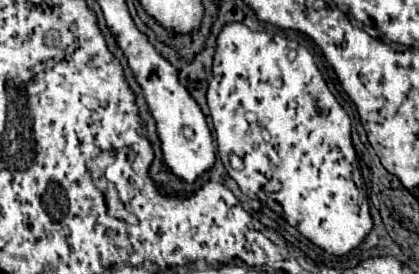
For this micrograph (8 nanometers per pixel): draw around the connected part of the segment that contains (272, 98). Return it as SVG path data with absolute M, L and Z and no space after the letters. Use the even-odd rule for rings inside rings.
M227 23L217 35L207 105L217 133L219 157L245 195L269 205L291 227L331 255L345 255L365 239L373 221L369 201L351 177L353 161L357 161L351 143L351 121L327 89L313 55L303 45L281 35L251 31L243 23ZM231 153L243 159L243 171L231 167Z

